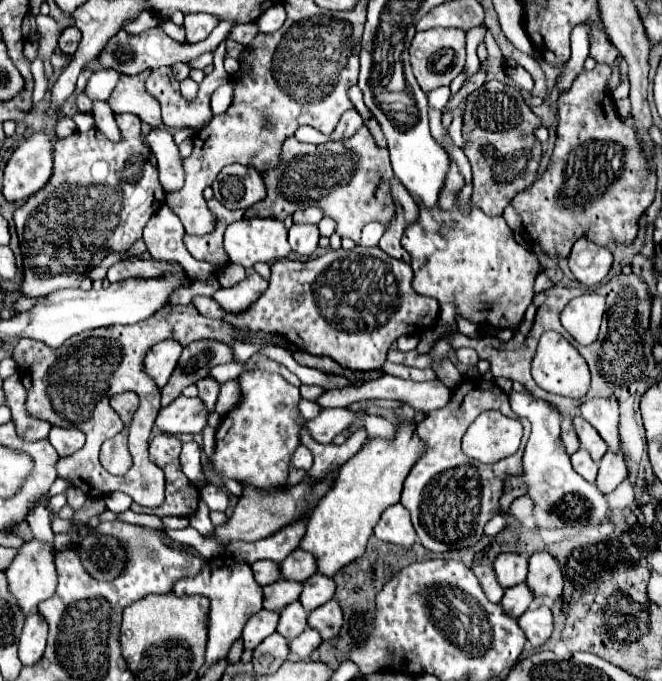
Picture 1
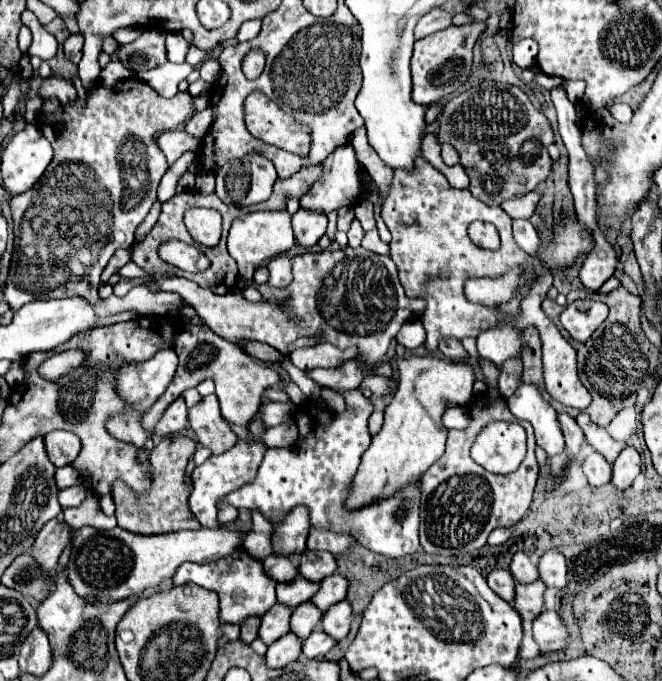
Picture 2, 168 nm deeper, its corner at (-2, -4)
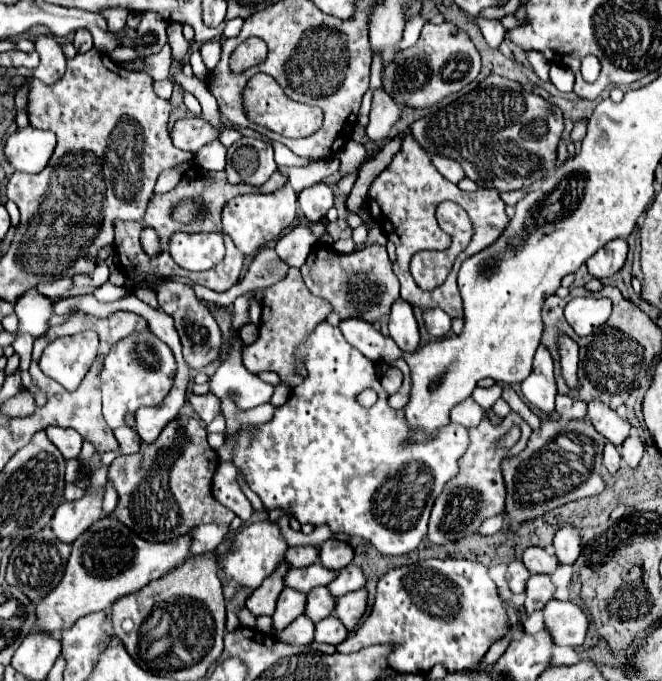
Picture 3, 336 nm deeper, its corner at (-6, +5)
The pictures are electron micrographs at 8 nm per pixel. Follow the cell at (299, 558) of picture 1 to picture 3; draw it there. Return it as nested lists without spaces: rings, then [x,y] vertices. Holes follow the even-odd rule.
[[[331,538],[319,548],[319,560],[327,570],[341,570],[343,566],[351,564],[353,560],[353,550],[349,544]]]

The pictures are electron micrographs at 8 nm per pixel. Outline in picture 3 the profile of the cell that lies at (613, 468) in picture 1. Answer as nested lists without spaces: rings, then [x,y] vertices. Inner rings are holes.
[[[629,436],[621,446],[621,458],[629,468],[637,468],[639,466],[639,460],[641,460],[643,452],[645,452],[643,442],[639,438],[635,438],[635,436]]]

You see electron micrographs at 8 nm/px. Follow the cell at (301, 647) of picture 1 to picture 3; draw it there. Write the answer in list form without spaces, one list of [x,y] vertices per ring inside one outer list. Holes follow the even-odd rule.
[[[327,616],[319,624],[315,624],[315,642],[337,646],[347,638],[347,634],[347,628],[335,616]]]

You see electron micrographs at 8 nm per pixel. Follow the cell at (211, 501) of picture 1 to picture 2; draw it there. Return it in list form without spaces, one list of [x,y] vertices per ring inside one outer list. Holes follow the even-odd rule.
[[[359,389],[341,391],[347,409],[341,413],[327,413],[315,401],[305,401],[293,413],[299,437],[289,447],[273,447],[265,451],[265,459],[257,471],[257,479],[245,487],[225,495],[219,503],[231,503],[249,511],[259,511],[271,523],[281,523],[285,515],[297,505],[309,509],[309,523],[315,529],[331,529],[335,533],[347,533],[355,537],[365,549],[399,559],[419,549],[419,505],[421,505],[421,479],[409,483],[395,495],[361,509],[345,509],[353,475],[357,473],[361,455],[371,443],[369,417],[373,413],[373,401],[365,399]],[[407,503],[407,509],[405,509]]]

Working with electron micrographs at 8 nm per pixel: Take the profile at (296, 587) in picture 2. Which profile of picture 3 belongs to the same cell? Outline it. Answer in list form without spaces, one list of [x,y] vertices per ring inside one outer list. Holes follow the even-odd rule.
[[[315,562],[313,566],[301,568],[301,570],[289,570],[283,578],[287,588],[293,588],[297,592],[307,594],[309,590],[317,588],[317,586],[327,586],[337,574],[331,570],[325,570],[319,562]]]

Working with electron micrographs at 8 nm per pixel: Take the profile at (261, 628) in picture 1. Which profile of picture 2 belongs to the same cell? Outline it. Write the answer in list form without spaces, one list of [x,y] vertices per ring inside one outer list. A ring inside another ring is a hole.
[[[275,603],[265,615],[263,615],[263,621],[261,621],[261,627],[259,627],[259,637],[263,639],[265,645],[271,645],[273,641],[277,641],[279,637],[283,637],[285,633],[289,633],[289,619],[291,619],[291,609],[281,605],[281,603]]]

